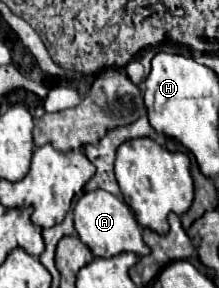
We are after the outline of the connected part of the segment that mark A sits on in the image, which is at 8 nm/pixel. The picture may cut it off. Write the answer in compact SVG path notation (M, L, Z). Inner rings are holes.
M105 190L85 192L77 200L73 216L75 216L75 230L79 238L89 246L89 250L95 256L109 258L121 252L135 252L137 256L147 256L151 252L141 238L141 226L137 224L133 210L111 192L105 192Z

